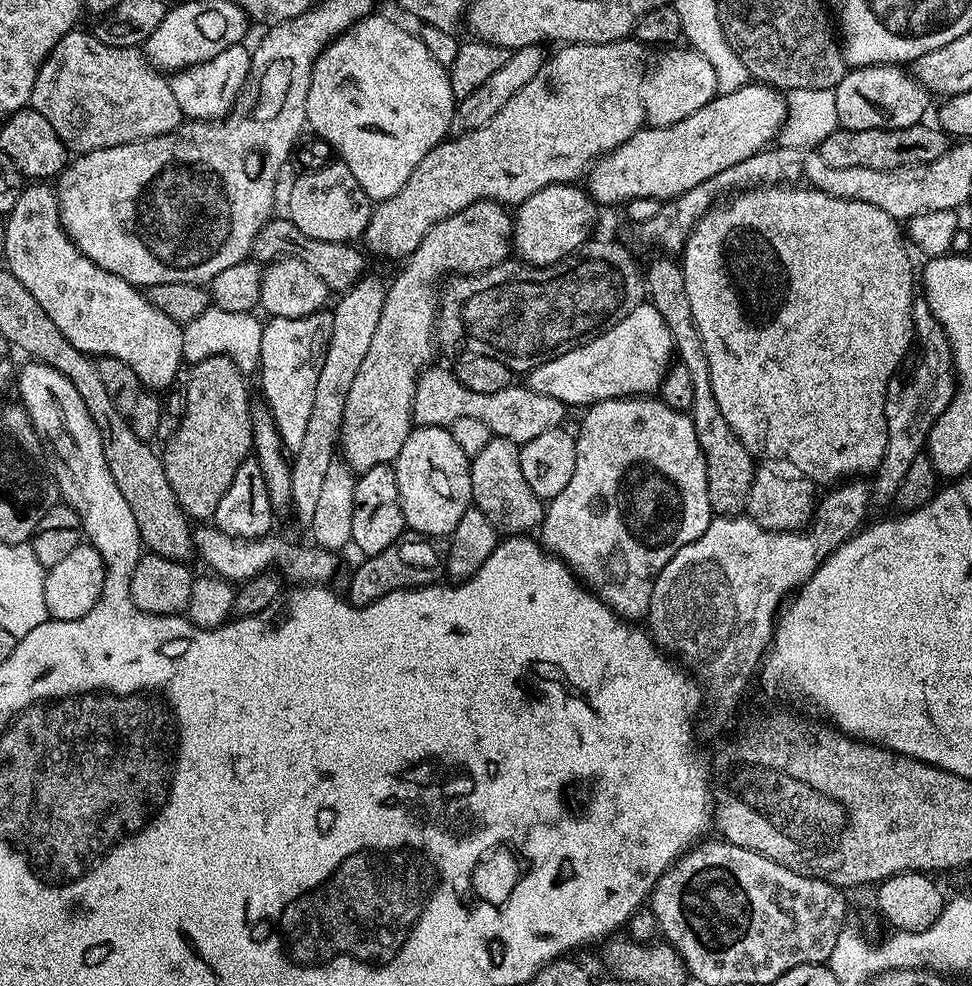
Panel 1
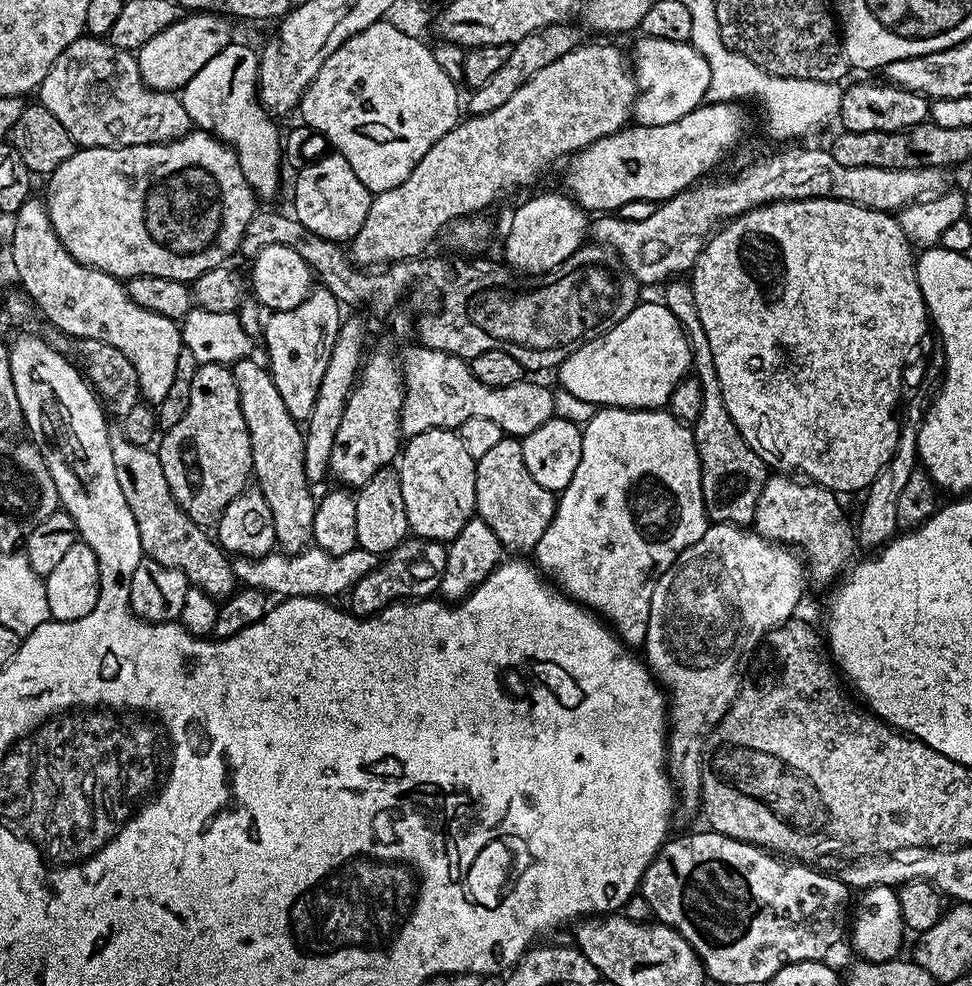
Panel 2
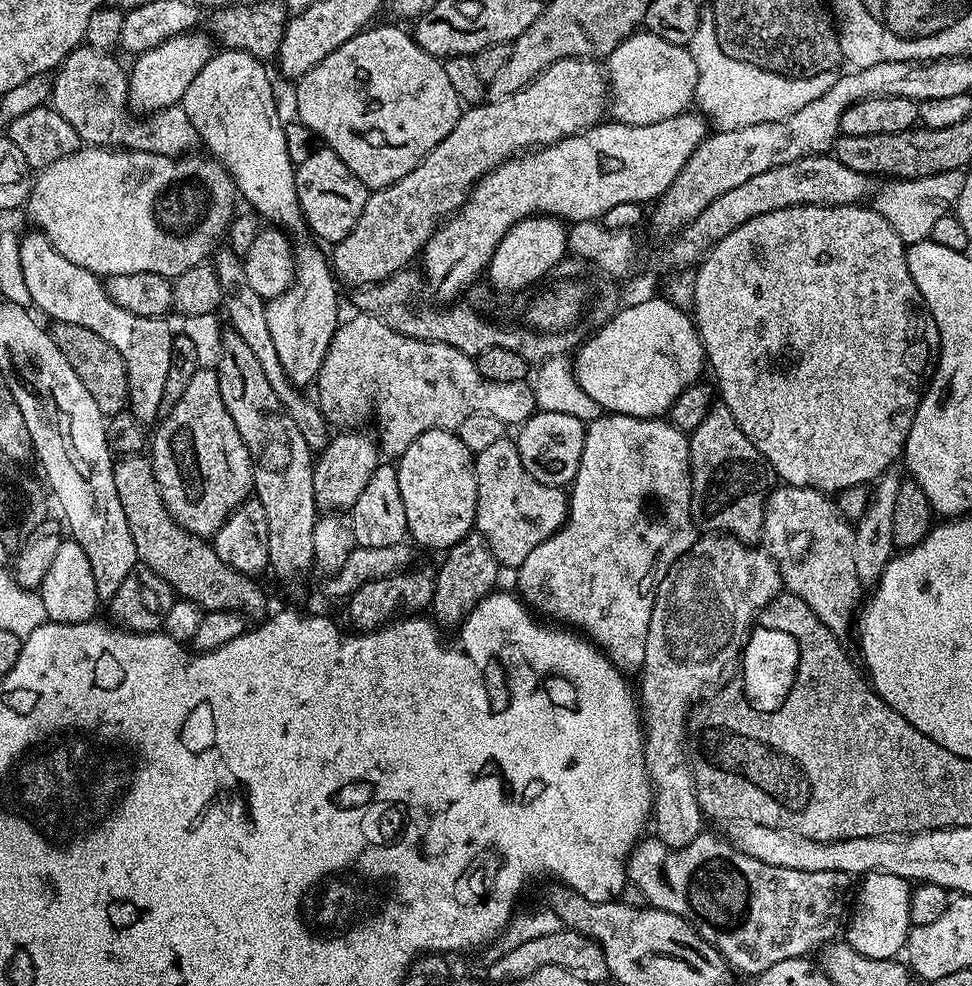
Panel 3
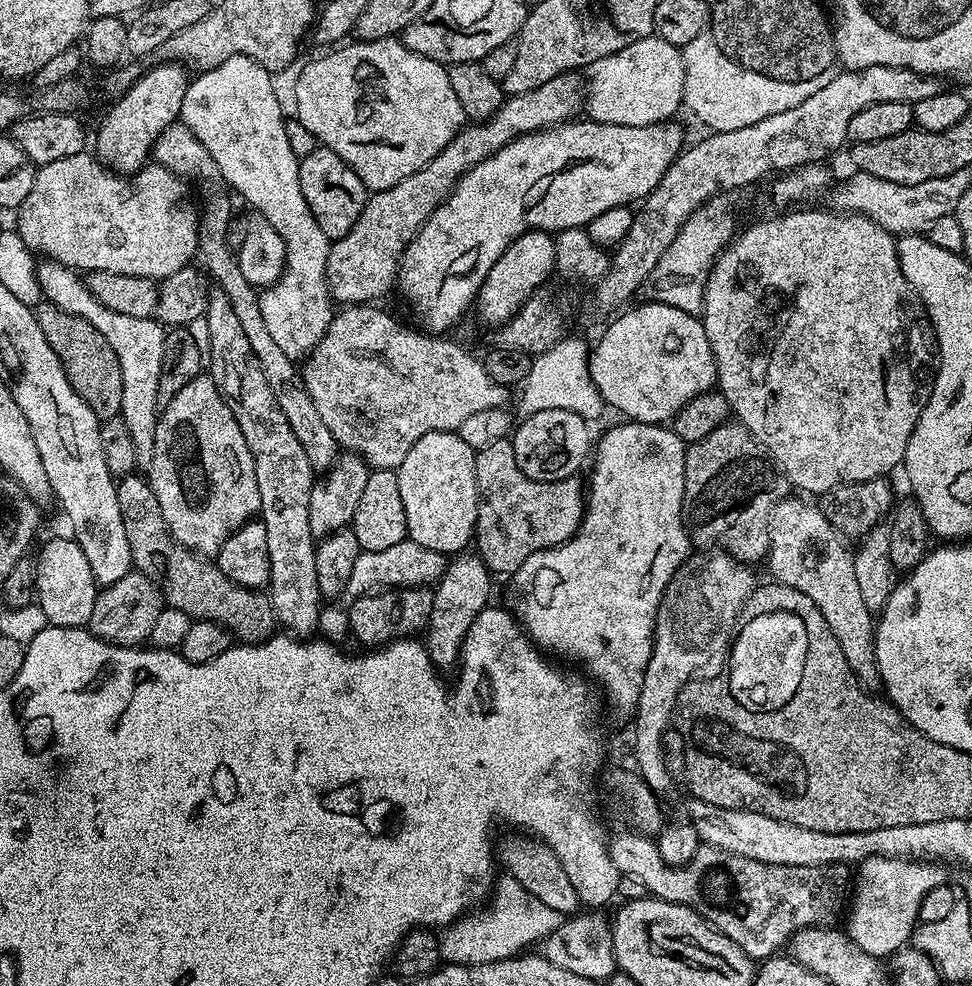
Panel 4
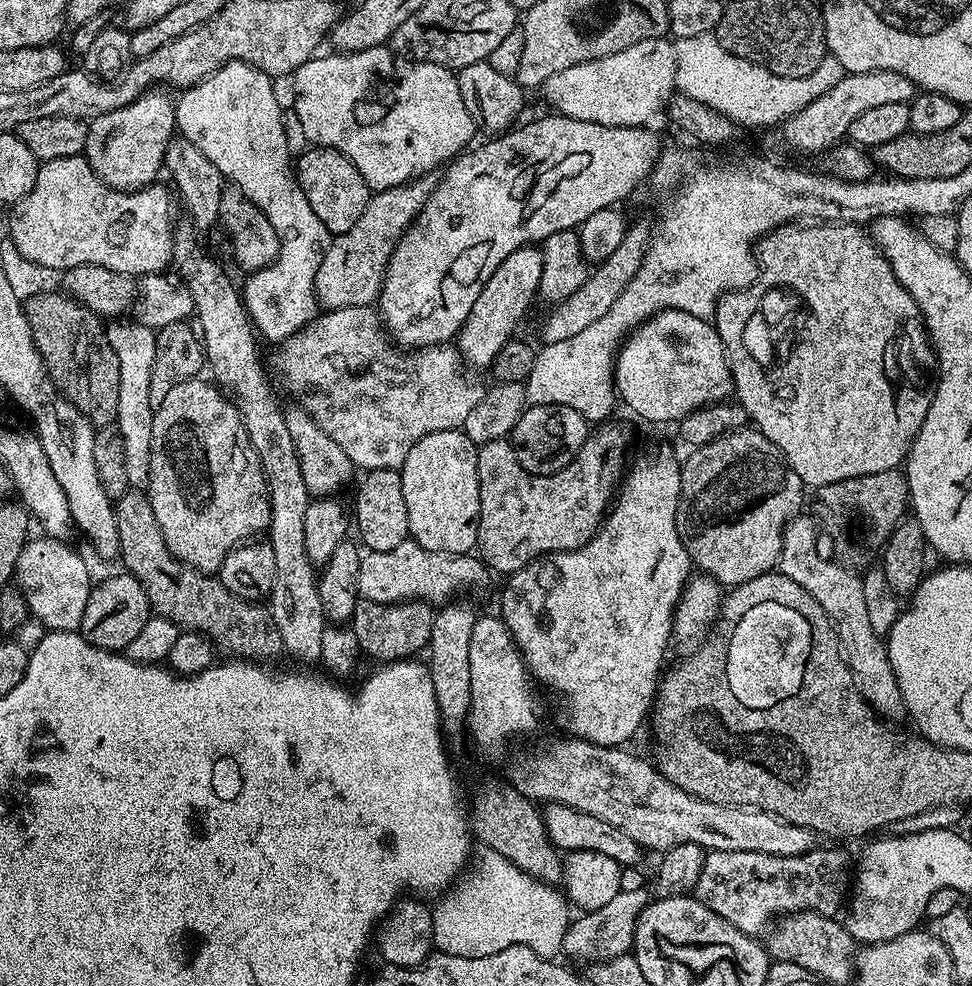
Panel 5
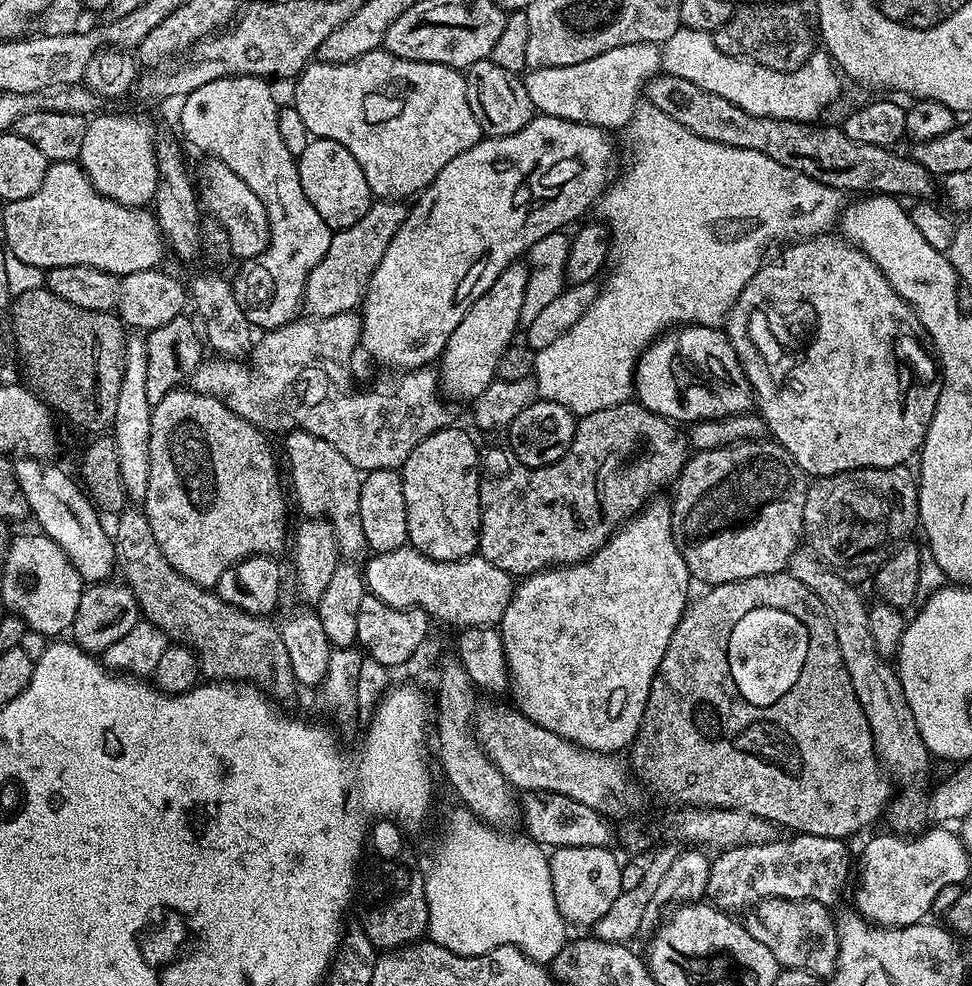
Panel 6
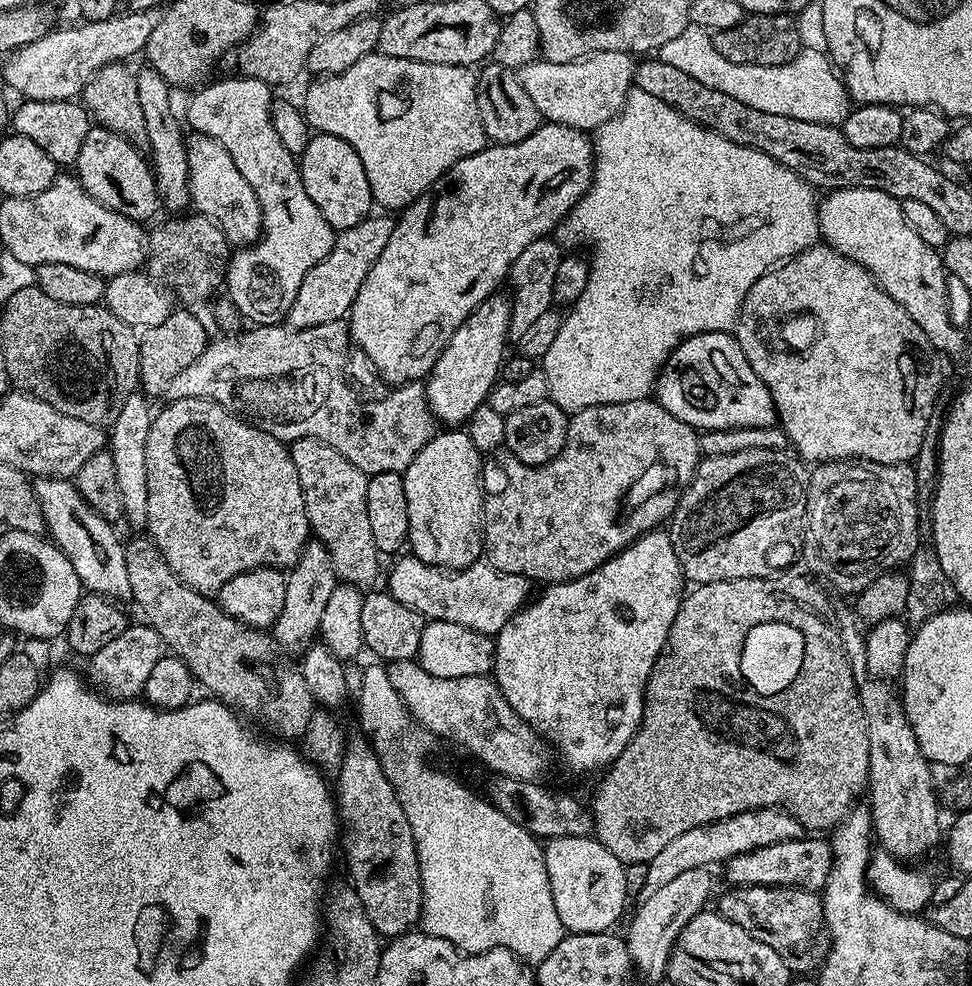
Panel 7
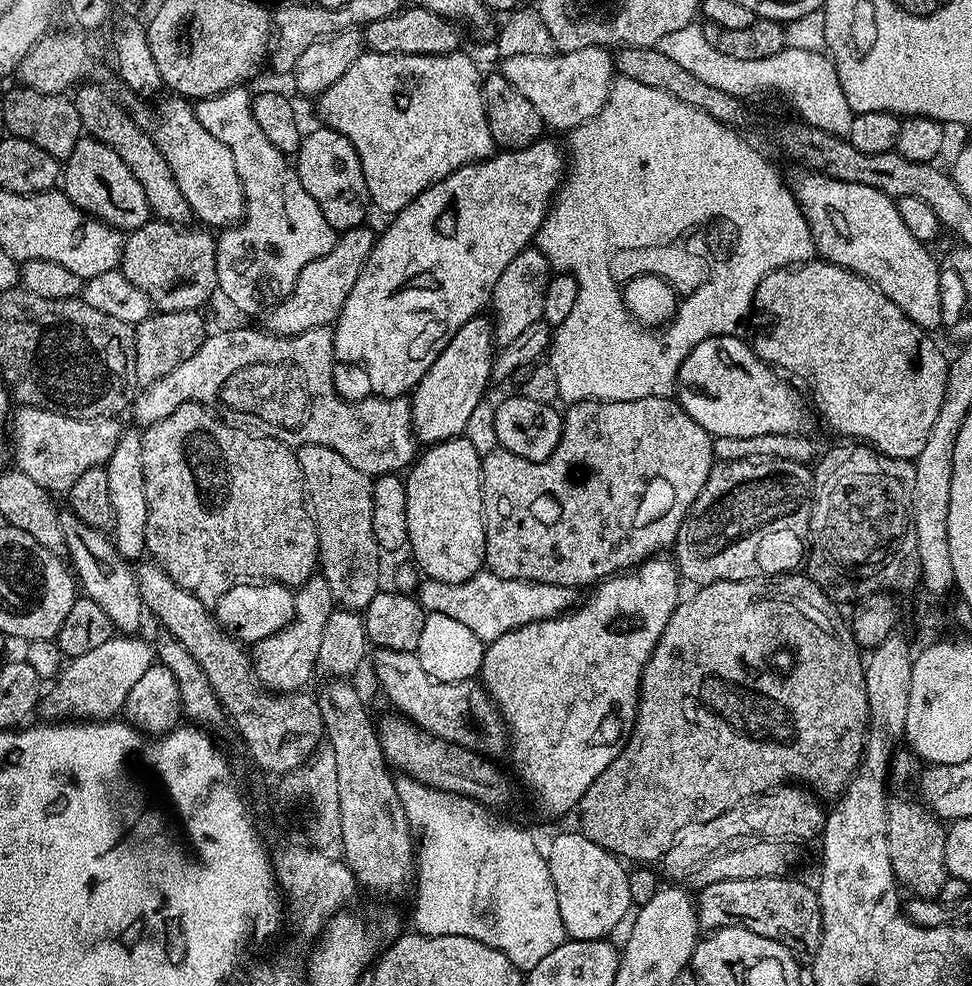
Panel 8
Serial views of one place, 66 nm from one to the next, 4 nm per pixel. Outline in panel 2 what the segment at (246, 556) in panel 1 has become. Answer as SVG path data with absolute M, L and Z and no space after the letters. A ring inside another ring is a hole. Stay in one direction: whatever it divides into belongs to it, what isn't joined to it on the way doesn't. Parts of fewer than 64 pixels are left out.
M309 546L302 552L291 554L273 550L264 556L236 558L232 560L232 569L241 585L260 588L276 598L289 596L336 598L332 596L340 596L343 592L344 595L351 593L352 587L362 578L366 578L366 574L370 574L370 570L374 570L377 563L377 553L359 546L346 554L337 556L332 556L321 548Z

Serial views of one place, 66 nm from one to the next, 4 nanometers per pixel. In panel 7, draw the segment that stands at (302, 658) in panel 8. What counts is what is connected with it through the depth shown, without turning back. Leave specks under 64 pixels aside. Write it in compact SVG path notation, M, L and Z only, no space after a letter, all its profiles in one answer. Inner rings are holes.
M309 539L304 545L302 554L287 573L284 582L286 602L282 606L282 614L270 629L272 639L285 653L303 653L304 649L317 639L322 614L330 599L330 594L334 594L337 583L334 562L330 562L330 550L326 550L321 540Z

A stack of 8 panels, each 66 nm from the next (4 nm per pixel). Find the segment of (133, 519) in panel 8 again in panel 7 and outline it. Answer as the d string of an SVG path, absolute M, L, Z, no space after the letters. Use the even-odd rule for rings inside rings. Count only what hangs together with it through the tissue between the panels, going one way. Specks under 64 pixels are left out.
M143 391L129 392L126 402L122 402L122 410L118 410L118 418L110 425L110 435L106 444L114 458L115 482L118 482L118 494L122 496L124 520L134 527L143 529L148 522L146 514L146 438L150 434L153 409L148 409L149 397Z

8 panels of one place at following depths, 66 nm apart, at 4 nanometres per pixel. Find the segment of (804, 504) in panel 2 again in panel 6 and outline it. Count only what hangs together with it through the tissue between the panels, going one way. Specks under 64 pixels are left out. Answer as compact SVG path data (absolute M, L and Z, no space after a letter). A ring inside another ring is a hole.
M811 550L793 553L788 559L786 571L788 575L798 578L798 582L802 582L802 586L809 588L822 602L838 638L838 650L842 650L844 665L850 674L850 686L854 686L854 694L858 694L858 706L862 706L862 714L866 714L880 767L893 781L900 780L904 787L891 797L886 809L886 820L892 823L891 831L896 834L919 834L925 831L930 817L929 793L926 788L924 792L924 779L928 776L930 753L926 742L922 742L922 734L918 734L918 722L914 722L914 710L910 710L910 702L906 702L906 690L902 690L900 673L874 646L868 621L869 605L864 604L856 589L859 587L853 581L844 580L833 568L826 567Z

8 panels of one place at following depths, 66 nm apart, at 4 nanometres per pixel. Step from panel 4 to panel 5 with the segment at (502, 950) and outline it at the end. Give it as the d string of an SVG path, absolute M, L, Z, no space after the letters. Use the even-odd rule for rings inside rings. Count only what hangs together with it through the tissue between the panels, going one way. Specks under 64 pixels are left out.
M490 848L478 852L471 857L470 867L459 877L458 882L453 883L441 895L437 899L441 900L432 908L434 922L432 943L435 951L458 958L486 958L486 954L498 954L498 950L506 950L506 946L530 946L534 954L555 957L557 955L555 952L561 951L562 938L570 923L569 901L553 885L534 879L518 866L514 866L514 862L510 862L502 854Z

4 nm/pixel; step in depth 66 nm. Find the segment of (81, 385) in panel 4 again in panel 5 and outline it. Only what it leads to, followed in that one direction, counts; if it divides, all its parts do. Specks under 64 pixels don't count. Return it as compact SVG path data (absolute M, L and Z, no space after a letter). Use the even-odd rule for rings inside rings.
M45 290L23 301L26 322L30 322L34 342L44 356L60 395L65 396L93 426L105 428L116 423L118 414L118 354L114 354L114 346L110 346L105 321L71 296L57 292Z

